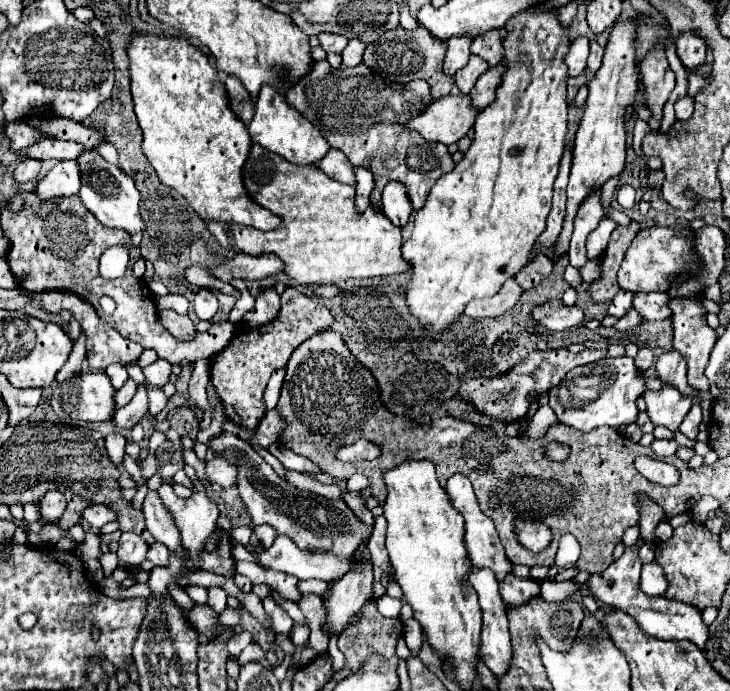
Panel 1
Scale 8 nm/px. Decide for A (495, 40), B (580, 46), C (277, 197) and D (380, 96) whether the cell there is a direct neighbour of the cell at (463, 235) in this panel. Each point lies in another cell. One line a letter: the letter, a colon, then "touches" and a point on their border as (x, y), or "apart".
A: touches (503, 49)
B: touches (564, 56)
C: touches (404, 258)
D: touches (434, 184)

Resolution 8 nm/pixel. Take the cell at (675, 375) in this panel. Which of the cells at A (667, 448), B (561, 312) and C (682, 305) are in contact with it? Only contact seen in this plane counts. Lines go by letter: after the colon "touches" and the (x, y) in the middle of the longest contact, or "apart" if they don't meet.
A: apart
B: apart
C: touches (686, 372)

